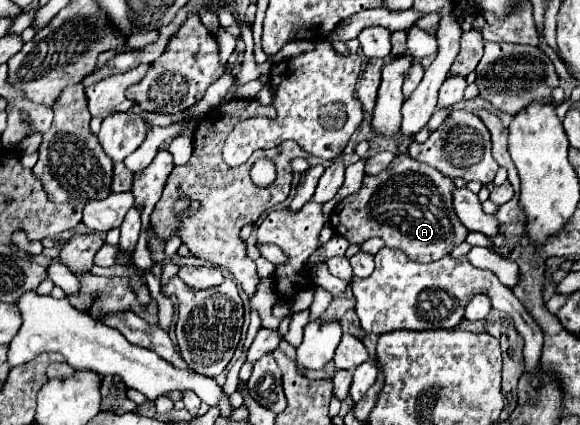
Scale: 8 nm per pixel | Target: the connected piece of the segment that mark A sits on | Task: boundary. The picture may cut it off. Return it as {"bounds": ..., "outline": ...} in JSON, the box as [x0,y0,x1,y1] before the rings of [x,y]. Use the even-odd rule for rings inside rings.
{"bounds":[331,155,469,263],"outline":[[[397,155],[387,169],[379,175],[365,175],[361,189],[335,205],[331,225],[351,245],[361,245],[377,235],[387,247],[405,251],[409,259],[431,263],[449,255],[469,233],[453,211],[453,189],[453,181],[437,169],[407,155]]]}

